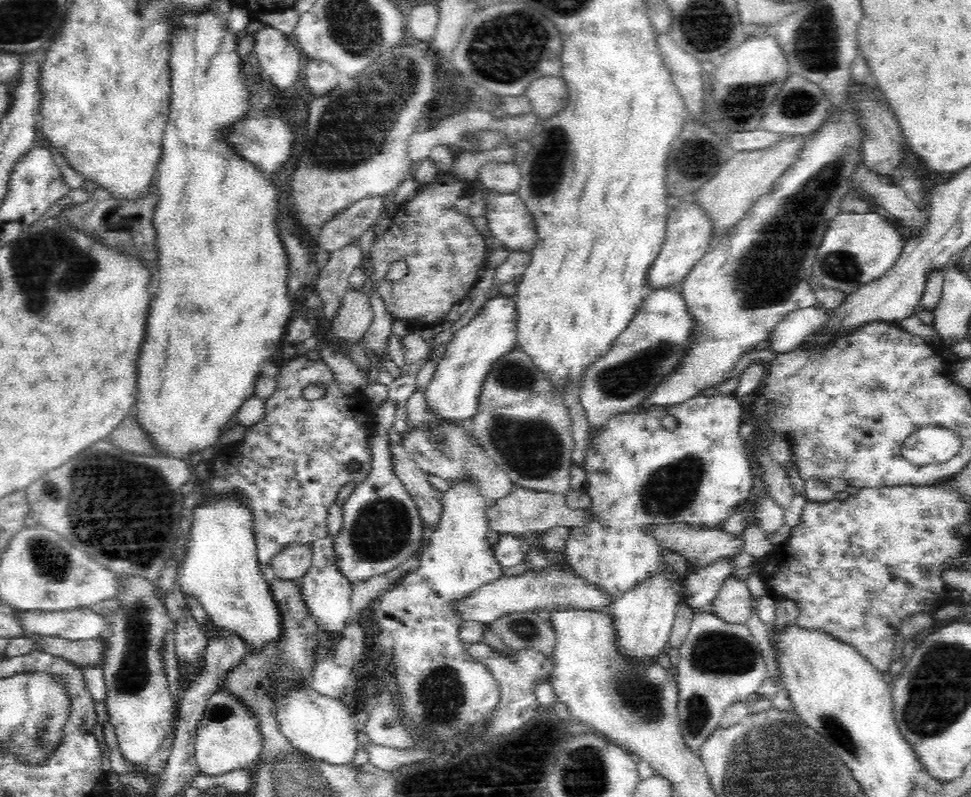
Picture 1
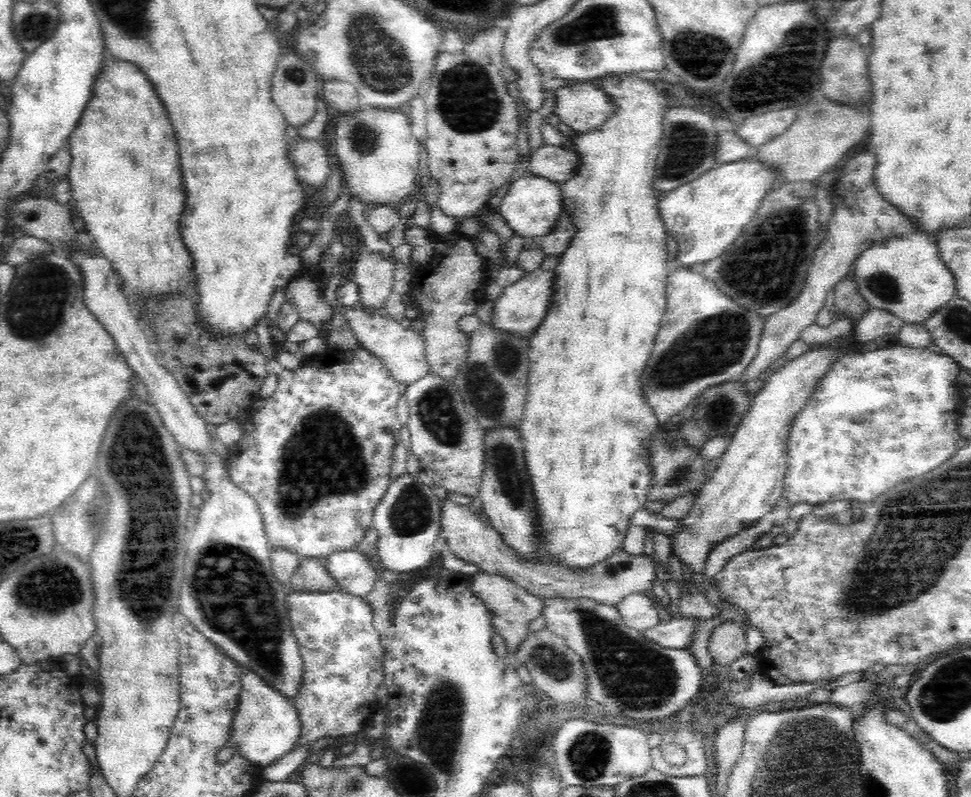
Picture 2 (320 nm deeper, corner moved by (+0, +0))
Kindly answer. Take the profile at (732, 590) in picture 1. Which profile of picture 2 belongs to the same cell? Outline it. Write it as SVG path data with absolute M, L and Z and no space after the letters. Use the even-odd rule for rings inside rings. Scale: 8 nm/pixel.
M726 621L714 628L709 651L715 662L732 664L746 653L746 630L740 622Z

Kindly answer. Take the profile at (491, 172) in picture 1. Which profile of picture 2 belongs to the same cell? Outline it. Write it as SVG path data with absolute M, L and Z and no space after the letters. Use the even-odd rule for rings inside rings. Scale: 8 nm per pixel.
M542 145L530 154L527 174L534 174L556 182L570 180L579 166L579 156L570 148Z

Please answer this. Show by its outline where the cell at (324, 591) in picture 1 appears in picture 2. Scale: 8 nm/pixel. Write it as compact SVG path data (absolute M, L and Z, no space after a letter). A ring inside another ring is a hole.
M344 550L330 554L324 562L342 591L364 598L372 592L377 574L362 553Z

